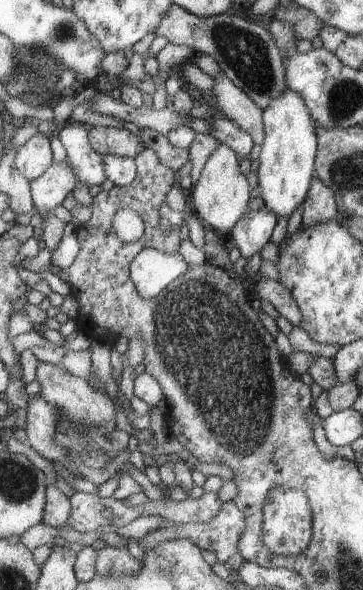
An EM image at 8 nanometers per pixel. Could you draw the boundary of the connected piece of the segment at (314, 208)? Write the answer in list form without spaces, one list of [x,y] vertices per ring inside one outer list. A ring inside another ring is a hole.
[[[319,177],[313,179],[307,200],[303,204],[303,228],[310,228],[337,218],[338,202],[335,193]]]

